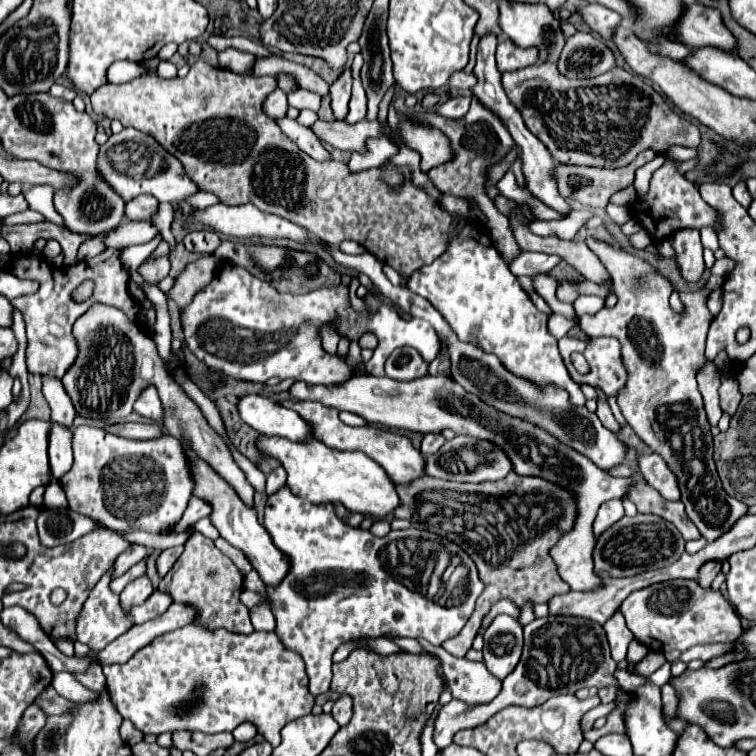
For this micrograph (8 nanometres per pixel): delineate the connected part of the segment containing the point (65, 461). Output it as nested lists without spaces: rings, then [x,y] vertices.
[[[53,426],[49,434],[49,460],[55,482],[59,482],[73,464],[73,452],[71,452],[71,430],[65,430],[65,426]]]

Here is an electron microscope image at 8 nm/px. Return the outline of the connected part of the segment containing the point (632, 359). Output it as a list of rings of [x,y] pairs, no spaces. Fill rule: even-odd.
[[[587,238],[585,244],[591,252],[597,254],[597,258],[603,262],[603,266],[609,270],[613,278],[613,290],[619,298],[615,308],[603,308],[599,314],[585,314],[579,318],[579,326],[583,332],[591,332],[591,336],[615,336],[621,342],[621,358],[623,366],[627,370],[627,384],[617,394],[617,404],[627,418],[629,426],[639,434],[639,438],[657,454],[665,456],[665,462],[669,468],[677,474],[679,486],[681,486],[681,502],[685,504],[687,516],[695,522],[701,536],[707,542],[713,542],[713,538],[721,536],[741,514],[747,512],[747,506],[731,496],[725,494],[721,480],[715,470],[713,462],[713,438],[711,438],[711,426],[707,422],[703,400],[697,390],[695,374],[705,362],[705,340],[707,330],[713,320],[711,312],[707,310],[707,300],[713,290],[721,288],[723,278],[709,276],[703,288],[695,292],[683,292],[683,312],[673,312],[669,308],[669,296],[671,296],[671,284],[665,276],[661,276],[645,258],[639,258],[631,252],[625,252],[621,248],[615,248],[607,242],[601,242],[597,238]]]

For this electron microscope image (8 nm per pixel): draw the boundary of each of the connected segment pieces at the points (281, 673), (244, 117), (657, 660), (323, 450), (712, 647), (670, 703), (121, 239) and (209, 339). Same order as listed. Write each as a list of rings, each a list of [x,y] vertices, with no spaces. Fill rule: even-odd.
[[[199,624],[185,626],[155,638],[145,650],[139,650],[129,662],[103,668],[107,678],[107,692],[117,712],[131,720],[143,734],[163,734],[177,730],[191,732],[233,732],[239,724],[251,722],[257,732],[271,744],[281,744],[281,728],[311,712],[315,696],[309,692],[309,678],[303,658],[287,650],[275,632],[233,634],[225,628],[207,630]]]
[[[158,57],[143,60],[141,64],[147,70],[139,78],[125,84],[103,84],[101,88],[97,88],[91,94],[93,110],[99,116],[119,120],[123,126],[131,126],[157,138],[157,142],[161,142],[165,150],[181,158],[185,170],[189,170],[189,176],[199,184],[199,188],[217,194],[223,204],[251,202],[269,214],[289,218],[291,222],[305,228],[311,238],[321,238],[335,248],[343,240],[355,240],[365,250],[373,252],[381,262],[393,266],[401,276],[411,276],[415,270],[431,264],[445,252],[445,248],[449,246],[449,238],[453,238],[461,230],[461,226],[453,222],[469,222],[475,218],[487,222],[485,214],[471,200],[467,216],[457,216],[441,210],[439,202],[433,196],[413,184],[413,172],[407,166],[397,168],[405,182],[397,190],[391,190],[391,186],[387,186],[387,182],[381,178],[379,168],[351,172],[343,162],[317,162],[305,152],[297,150],[297,146],[293,146],[293,142],[285,138],[277,122],[263,112],[263,100],[273,90],[277,90],[277,78],[273,76],[241,76],[231,70],[197,60],[185,78],[165,80],[157,76],[159,62]]]
[[[649,652],[639,664],[637,664],[637,672],[641,674],[641,676],[649,676],[649,674],[653,674],[657,668],[661,668],[665,664],[665,656],[663,654],[659,654],[659,652]]]
[[[259,436],[257,450],[263,458],[275,458],[285,468],[285,484],[295,496],[307,502],[343,502],[351,512],[361,512],[375,518],[389,518],[397,508],[399,498],[395,492],[395,484],[389,482],[385,470],[381,470],[381,466],[377,466],[377,462],[373,462],[363,452],[341,452],[327,448],[317,440],[293,442],[277,436]]]
[[[707,644],[707,646],[695,646],[689,648],[685,652],[681,652],[679,660],[681,662],[691,662],[691,660],[703,660],[707,662],[709,658],[713,658],[713,654],[721,654],[721,650],[729,650],[729,644]]]
[[[671,684],[663,686],[661,690],[663,690],[663,716],[665,718],[679,718],[679,712],[677,712],[677,706],[679,706],[677,690]]]
[[[125,220],[121,222],[121,226],[111,230],[103,242],[105,242],[105,248],[127,248],[133,244],[145,244],[153,240],[158,233],[159,230],[155,228],[155,224],[151,224],[149,220]]]
[[[221,262],[215,274],[209,286],[201,288],[191,304],[181,308],[181,326],[187,348],[209,368],[233,378],[265,384],[269,378],[277,376],[281,380],[297,378],[307,384],[325,386],[351,380],[349,368],[323,350],[321,330],[327,324],[335,324],[337,334],[349,340],[359,340],[367,332],[377,336],[377,348],[365,363],[368,374],[373,376],[384,376],[385,360],[401,346],[415,348],[425,362],[437,356],[439,338],[429,322],[411,316],[405,320],[399,306],[393,302],[383,302],[377,312],[365,308],[365,312],[359,314],[351,306],[349,286],[345,284],[293,296],[277,292],[269,282],[255,278],[245,268],[231,262]]]

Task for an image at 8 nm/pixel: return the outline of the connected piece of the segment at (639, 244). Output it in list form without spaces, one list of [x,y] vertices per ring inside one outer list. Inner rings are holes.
[[[644,229],[629,237],[631,244],[637,249],[644,249],[653,243],[651,235]]]

